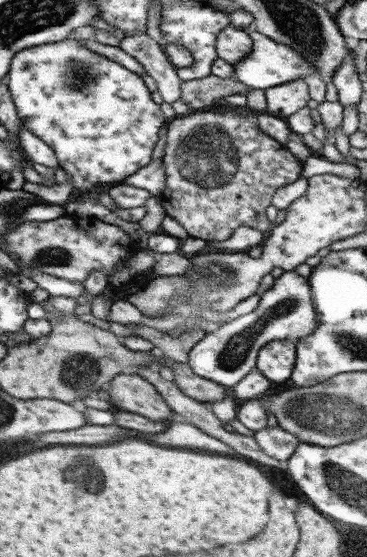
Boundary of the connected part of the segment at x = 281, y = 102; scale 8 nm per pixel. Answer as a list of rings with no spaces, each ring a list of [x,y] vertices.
[[[301,78],[295,81],[274,85],[264,90],[266,99],[265,112],[285,119],[290,113],[305,107],[309,101],[307,85]]]

